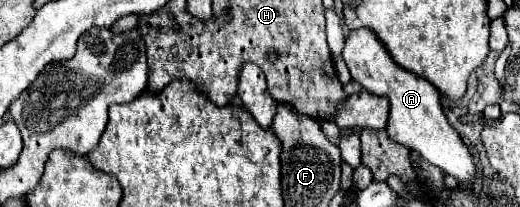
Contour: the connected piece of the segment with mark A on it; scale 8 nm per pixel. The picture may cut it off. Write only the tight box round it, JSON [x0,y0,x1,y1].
[343,28,477,184]

